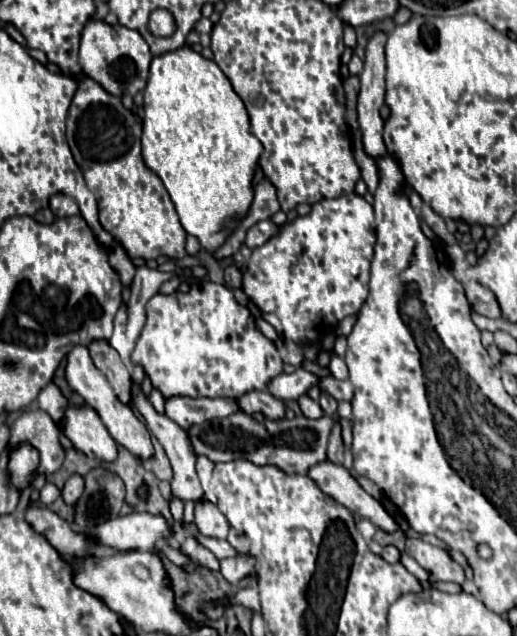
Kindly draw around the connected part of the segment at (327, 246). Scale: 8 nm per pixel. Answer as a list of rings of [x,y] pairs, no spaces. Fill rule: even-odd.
[[[357,194],[321,200],[313,204],[307,216],[299,216],[281,226],[279,236],[271,238],[265,246],[255,248],[247,272],[243,274],[243,292],[261,308],[261,312],[273,312],[283,324],[283,340],[311,344],[325,328],[335,328],[345,316],[359,312],[367,298],[369,268],[375,246],[375,216],[369,202]]]

